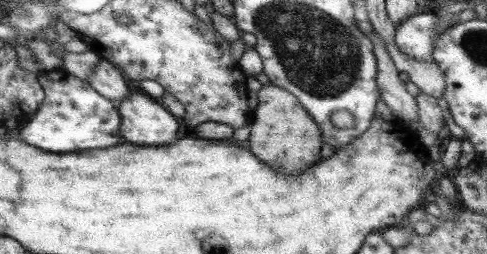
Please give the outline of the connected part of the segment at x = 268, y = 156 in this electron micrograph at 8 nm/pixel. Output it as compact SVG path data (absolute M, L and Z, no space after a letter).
M271 83L262 85L257 92L258 106L252 111L252 130L245 144L249 145L251 153L286 174L297 174L297 171L303 171L311 163L317 163L322 158L322 131L310 113L299 103L299 99L281 86Z

